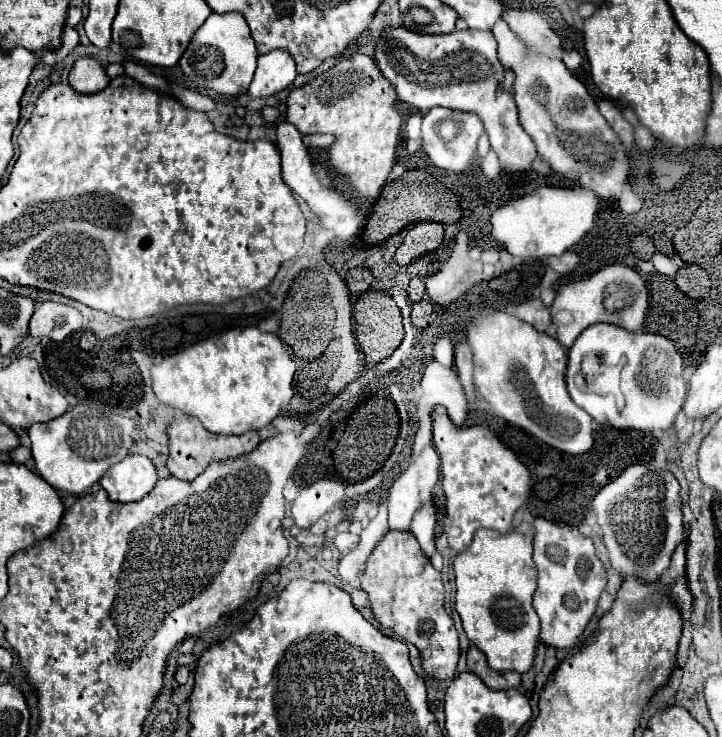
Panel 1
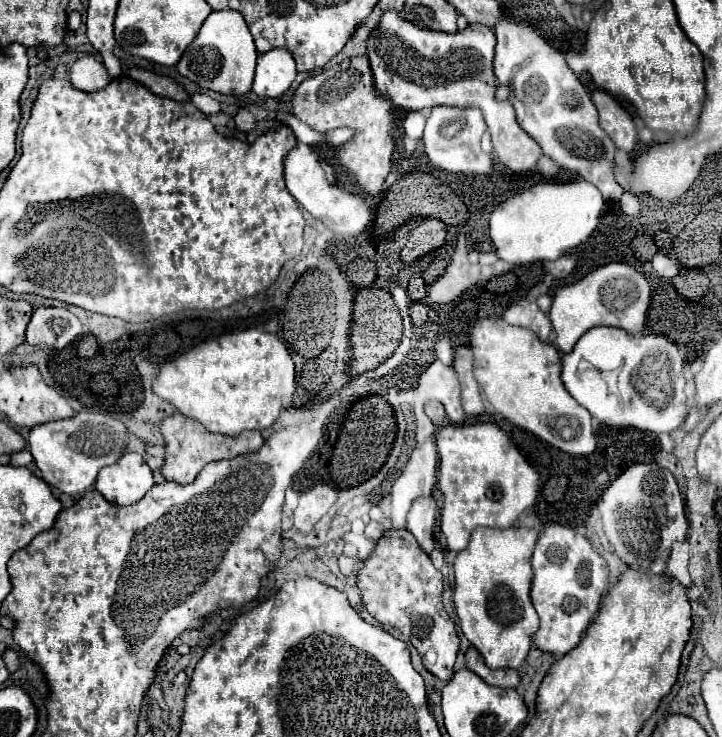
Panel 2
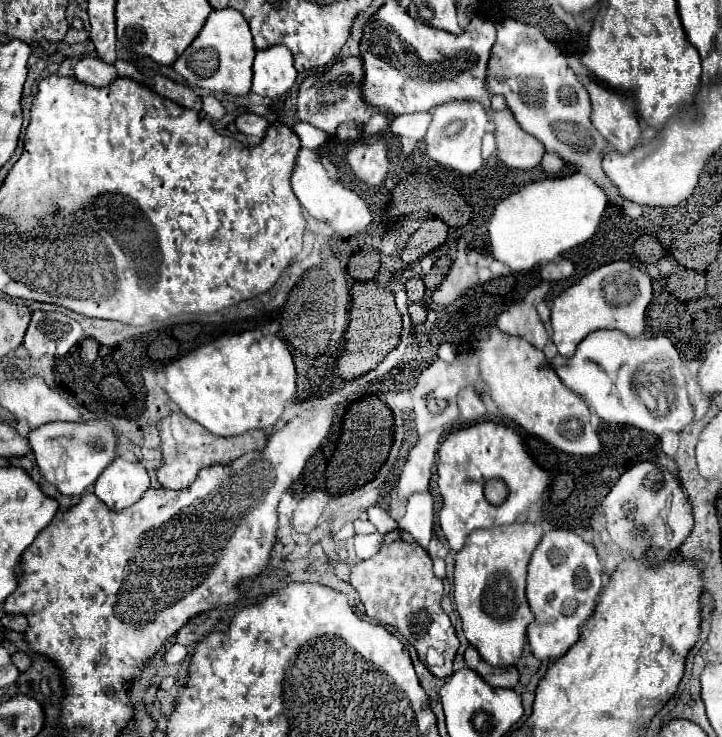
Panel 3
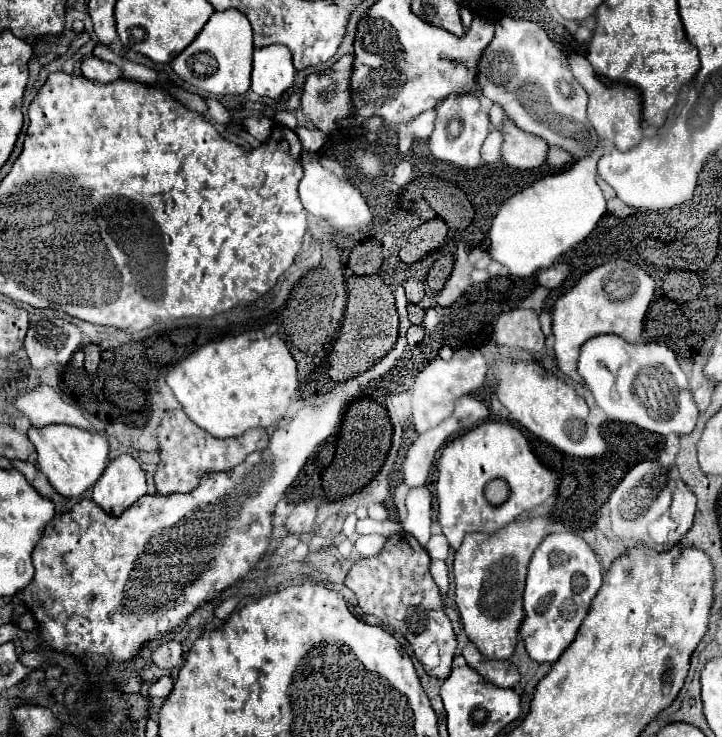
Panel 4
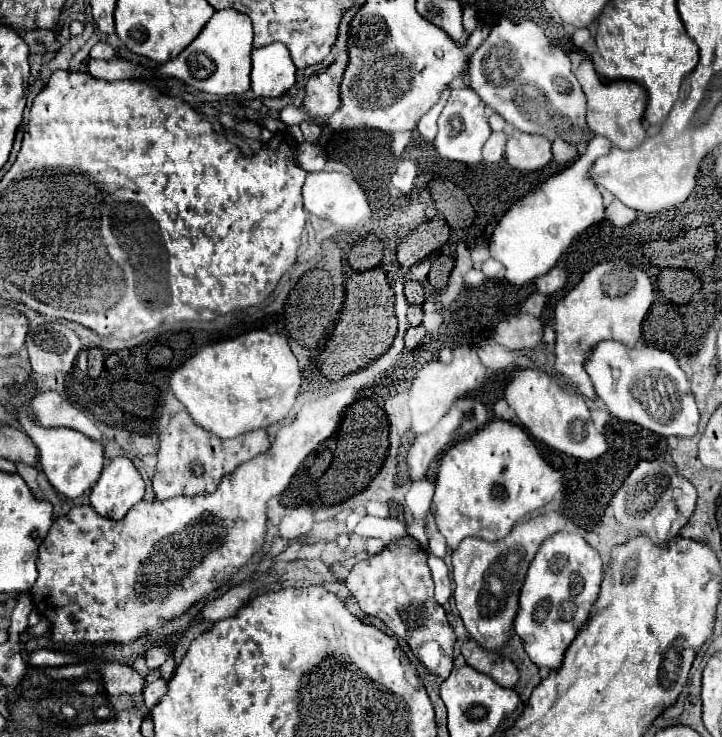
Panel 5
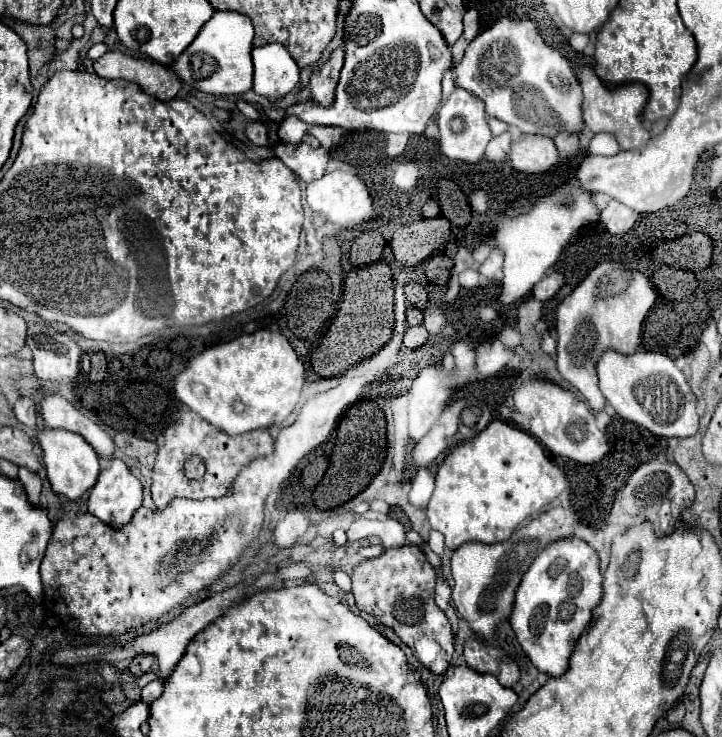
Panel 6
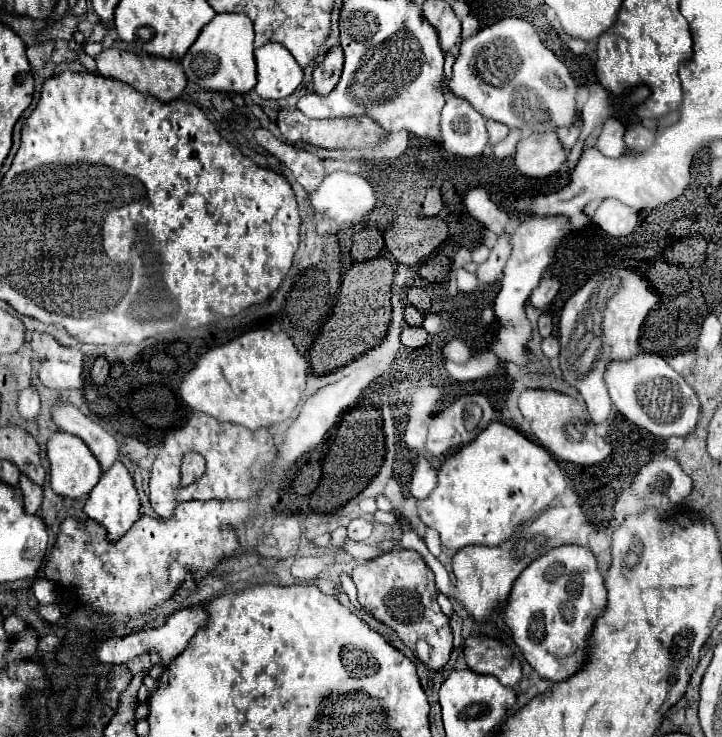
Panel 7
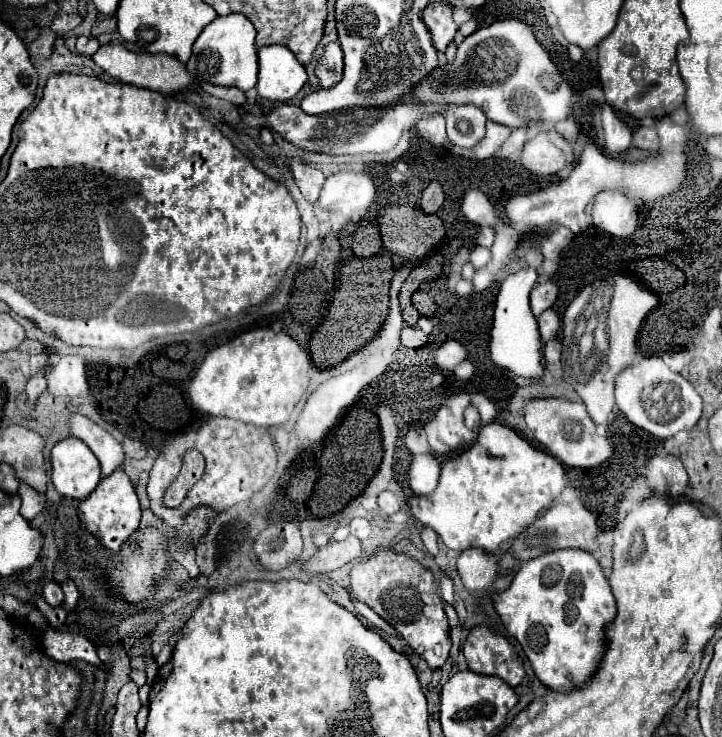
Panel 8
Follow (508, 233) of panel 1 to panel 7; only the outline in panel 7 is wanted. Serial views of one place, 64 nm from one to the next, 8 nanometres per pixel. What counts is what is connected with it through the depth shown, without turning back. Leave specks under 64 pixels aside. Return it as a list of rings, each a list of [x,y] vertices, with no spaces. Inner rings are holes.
[[[608,118],[604,122],[604,128],[602,128],[602,134],[596,142],[596,148],[602,152],[602,154],[624,154],[624,132],[626,132],[626,126],[616,120],[616,118]],[[530,216],[510,234],[512,254],[504,268],[502,288],[500,288],[500,292],[496,296],[496,304],[494,304],[494,314],[498,320],[498,332],[496,332],[498,340],[492,348],[492,352],[504,362],[514,362],[518,366],[526,366],[530,362],[528,342],[532,340],[532,326],[526,316],[528,296],[534,290],[534,286],[538,286],[544,270],[552,264],[554,252],[556,252],[558,244],[562,242],[562,238],[566,236],[566,232],[570,232],[568,218],[562,218],[562,216],[534,218],[534,216]],[[522,342],[526,342],[526,344],[522,344]]]

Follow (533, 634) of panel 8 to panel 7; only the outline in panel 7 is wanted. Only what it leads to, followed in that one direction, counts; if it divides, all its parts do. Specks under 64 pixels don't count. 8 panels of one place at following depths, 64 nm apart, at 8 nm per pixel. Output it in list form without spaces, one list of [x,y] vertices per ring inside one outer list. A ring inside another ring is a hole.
[[[560,546],[530,562],[516,578],[502,606],[502,618],[538,676],[550,682],[564,682],[580,672],[586,662],[588,636],[606,604],[608,590],[590,548]]]

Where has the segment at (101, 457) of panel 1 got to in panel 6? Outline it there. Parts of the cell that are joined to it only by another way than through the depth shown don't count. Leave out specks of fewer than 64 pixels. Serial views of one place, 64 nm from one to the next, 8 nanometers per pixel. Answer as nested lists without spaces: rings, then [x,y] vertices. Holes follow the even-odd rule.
[[[44,430],[38,434],[38,440],[44,450],[46,474],[56,494],[76,500],[96,484],[98,474],[100,474],[100,460],[94,454],[92,446],[82,436],[68,430]]]

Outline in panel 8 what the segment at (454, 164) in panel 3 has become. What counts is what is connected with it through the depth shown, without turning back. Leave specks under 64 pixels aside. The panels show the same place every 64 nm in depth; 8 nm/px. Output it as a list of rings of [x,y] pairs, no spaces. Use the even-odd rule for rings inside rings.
[[[450,106],[444,112],[446,130],[452,144],[462,148],[472,148],[484,138],[486,116],[476,106]]]

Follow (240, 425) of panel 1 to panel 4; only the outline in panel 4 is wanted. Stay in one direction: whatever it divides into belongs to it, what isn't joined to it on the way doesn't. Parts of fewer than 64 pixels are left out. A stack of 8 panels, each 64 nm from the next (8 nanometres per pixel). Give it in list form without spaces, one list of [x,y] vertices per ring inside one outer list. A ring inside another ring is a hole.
[[[248,330],[238,336],[226,336],[222,340],[204,344],[186,360],[176,364],[168,372],[166,382],[172,388],[178,402],[184,406],[188,418],[216,438],[232,438],[244,434],[250,428],[274,426],[284,418],[290,400],[298,388],[296,360],[292,358],[286,342],[276,334],[264,336],[262,330]]]

